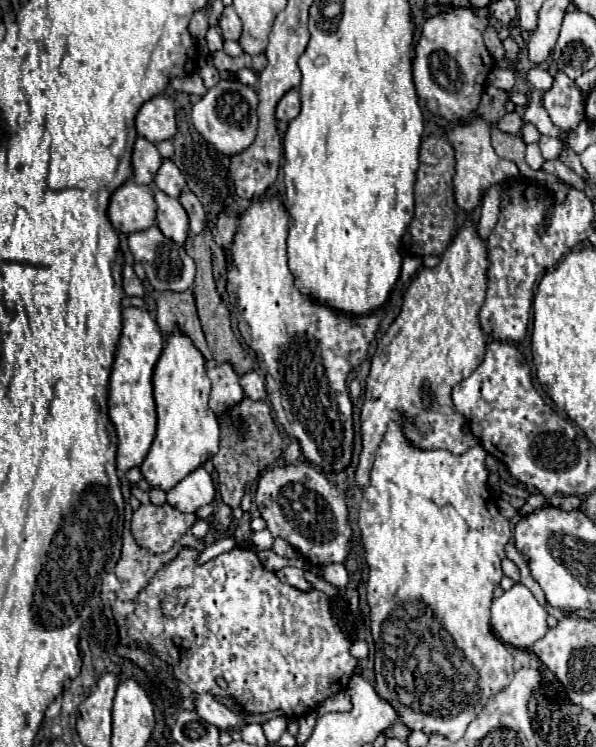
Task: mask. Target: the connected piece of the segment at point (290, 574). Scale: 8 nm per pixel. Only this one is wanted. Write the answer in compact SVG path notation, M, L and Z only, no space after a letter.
M288 565L288 567L280 569L280 571L276 571L276 577L278 577L282 583L292 585L292 587L296 587L296 589L300 589L300 591L312 589L310 583L304 579L304 571L298 569L298 567L290 567L290 565Z

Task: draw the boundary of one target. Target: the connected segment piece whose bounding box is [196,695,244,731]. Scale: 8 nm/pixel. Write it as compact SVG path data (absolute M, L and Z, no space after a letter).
M198 695L196 697L196 711L202 719L216 725L220 731L232 731L244 725L242 715L230 711L222 703L218 703L212 695Z

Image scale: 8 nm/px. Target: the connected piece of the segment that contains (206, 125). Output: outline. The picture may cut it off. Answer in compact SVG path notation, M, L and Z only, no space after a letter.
M220 81L200 97L192 107L192 125L194 129L222 155L234 157L246 151L258 133L258 97L252 87L242 85L240 81Z

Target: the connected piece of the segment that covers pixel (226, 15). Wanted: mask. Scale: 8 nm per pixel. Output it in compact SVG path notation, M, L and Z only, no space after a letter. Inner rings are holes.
M224 7L224 13L220 17L220 33L222 33L222 37L238 41L240 31L242 31L242 23L240 23L236 11L232 7Z

